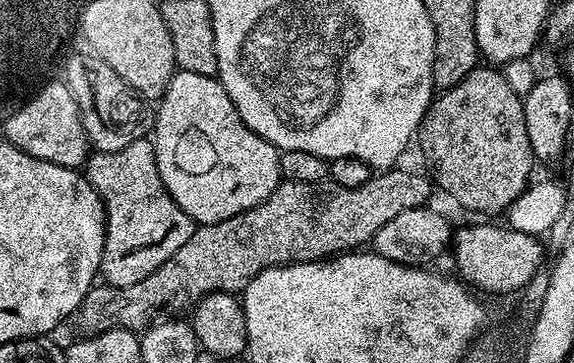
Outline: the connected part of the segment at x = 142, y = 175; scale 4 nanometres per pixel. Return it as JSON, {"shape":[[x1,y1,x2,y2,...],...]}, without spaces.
{"shape":[[150,138,133,141,133,145,125,145,125,149,95,151,88,154,85,174,93,189,97,189,103,202,103,210,107,212,105,245,99,269,102,278,107,278,104,280,110,286,124,287,137,285,137,281,145,281,149,273,153,273,162,263,169,261,169,257,173,257,173,253,177,253,177,249,181,249,181,245,185,245,185,241,191,239,197,225,165,189,161,173,155,164,155,144]]}

